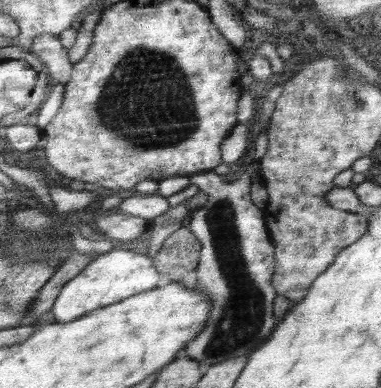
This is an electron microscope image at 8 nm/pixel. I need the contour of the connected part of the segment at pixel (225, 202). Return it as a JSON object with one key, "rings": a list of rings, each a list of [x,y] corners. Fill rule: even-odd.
{"rings":[[[254,161],[239,179],[232,182],[222,183],[220,176],[211,171],[190,176],[190,183],[199,187],[208,197],[202,208],[194,210],[189,229],[201,242],[202,249],[196,267],[197,283],[193,290],[205,292],[211,298],[211,315],[207,319],[205,329],[185,345],[185,353],[204,369],[221,364],[225,360],[241,357],[245,353],[252,353],[267,339],[267,335],[271,335],[275,327],[273,299],[278,295],[275,293],[276,288],[271,287],[271,277],[276,273],[276,247],[271,243],[272,237],[269,237],[263,213],[255,205],[251,205],[249,199],[251,177],[257,173],[259,162]]]}

